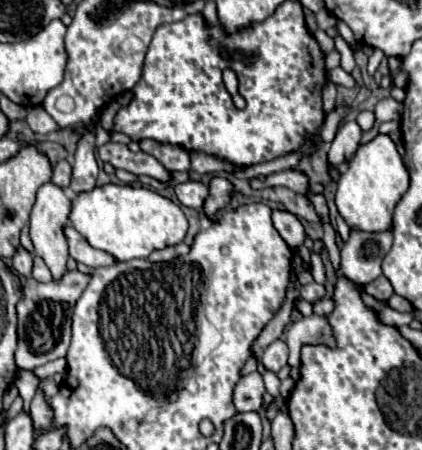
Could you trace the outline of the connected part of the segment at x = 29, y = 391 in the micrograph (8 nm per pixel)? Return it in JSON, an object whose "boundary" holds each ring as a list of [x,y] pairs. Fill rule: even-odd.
{"boundary":[[[18,372],[16,386],[18,386],[20,396],[24,398],[23,410],[29,413],[30,400],[36,394],[36,388],[38,388],[38,378],[34,376],[34,372]]]}

